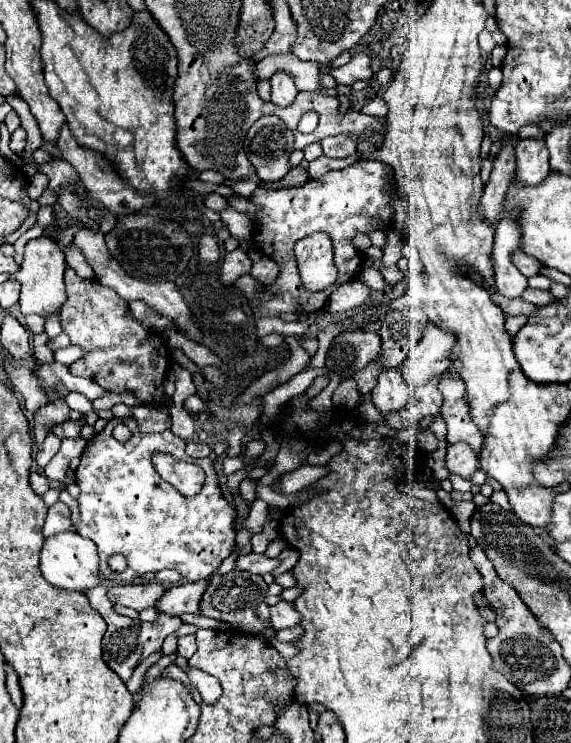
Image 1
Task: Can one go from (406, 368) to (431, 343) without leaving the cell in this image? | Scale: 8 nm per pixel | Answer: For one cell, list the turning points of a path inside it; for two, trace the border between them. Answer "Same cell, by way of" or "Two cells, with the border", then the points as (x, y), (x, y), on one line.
Same cell, by way of (417, 368)

